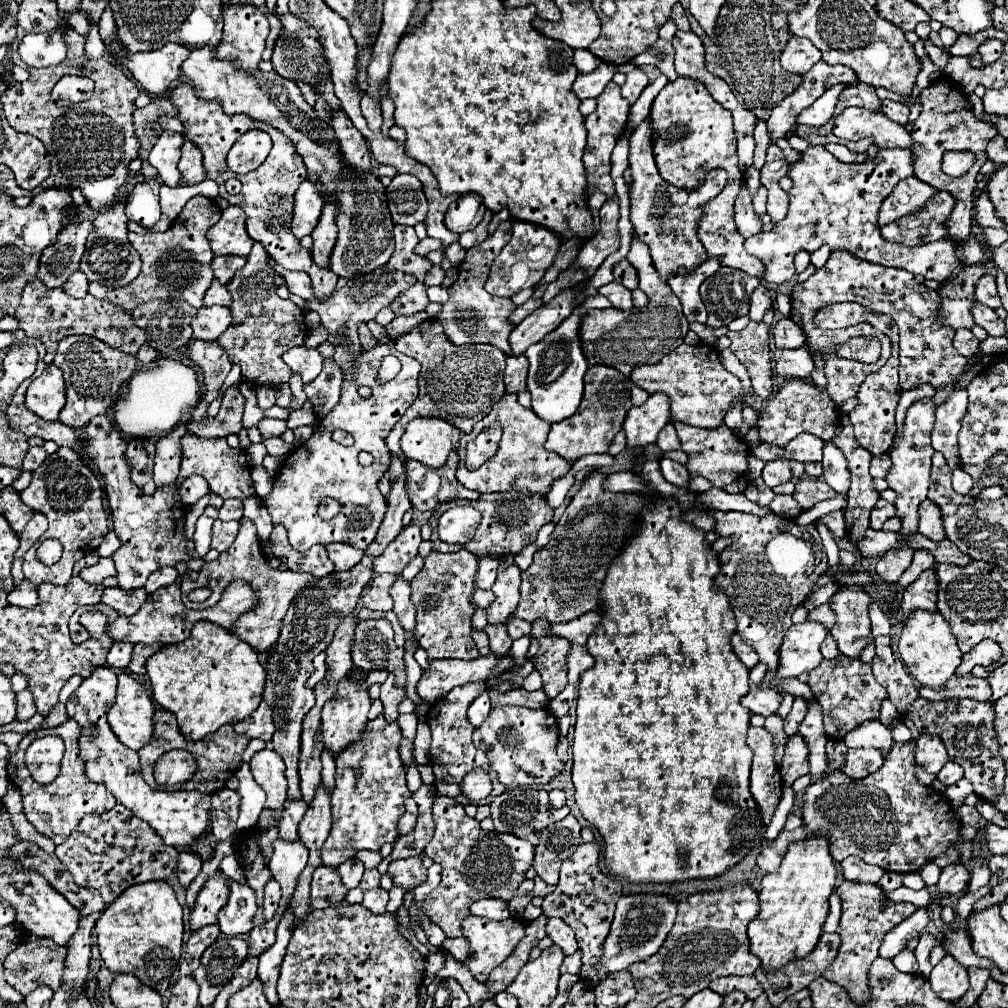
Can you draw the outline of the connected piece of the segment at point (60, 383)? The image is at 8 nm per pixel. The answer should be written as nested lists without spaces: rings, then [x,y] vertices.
[[[46,365],[44,373],[40,377],[36,377],[28,391],[26,391],[26,407],[36,413],[38,417],[46,419],[46,421],[56,421],[62,407],[66,405],[66,387],[64,387],[64,377],[62,377],[62,371],[56,367],[56,365]]]

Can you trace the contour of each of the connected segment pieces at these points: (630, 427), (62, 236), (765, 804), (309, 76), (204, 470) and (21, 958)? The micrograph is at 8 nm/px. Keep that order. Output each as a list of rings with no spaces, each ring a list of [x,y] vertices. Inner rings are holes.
[[[654,393],[644,405],[632,407],[624,421],[628,449],[646,447],[650,443],[656,443],[656,437],[666,423],[670,423],[668,395]]]
[[[92,221],[66,225],[58,233],[56,243],[44,249],[36,277],[48,287],[62,287],[68,275],[72,275],[72,271],[78,269],[90,231]]]
[[[750,727],[748,747],[754,751],[752,761],[752,775],[750,775],[750,793],[756,801],[756,807],[760,811],[762,823],[768,825],[772,819],[774,809],[778,807],[780,795],[782,795],[782,781],[778,767],[774,763],[774,745],[772,735],[764,727]]]
[[[292,13],[280,17],[280,21],[282,21],[282,31],[276,39],[276,47],[274,47],[274,55],[272,55],[274,71],[278,75],[282,75],[284,79],[290,79],[290,81],[296,81],[296,83],[302,81],[302,83],[316,87],[316,81],[320,81],[320,75],[331,76],[330,63],[326,61],[322,43],[318,41],[320,39],[318,31],[312,25],[308,25],[306,21],[294,17]]]
[[[188,433],[182,439],[182,449],[184,449],[184,453],[182,453],[184,457],[182,457],[182,469],[176,479],[176,485],[180,485],[180,479],[186,479],[192,473],[198,473],[198,475],[206,477],[210,491],[220,495],[222,499],[238,497],[244,501],[244,499],[256,495],[252,479],[250,479],[250,465],[246,461],[246,453],[242,449],[228,447],[226,439],[200,439],[200,437]]]
[[[38,939],[30,945],[18,945],[4,961],[4,979],[6,983],[10,983],[16,991],[20,991],[24,997],[40,987],[40,985],[46,985],[50,989],[60,989],[60,975],[62,975],[62,969],[64,969],[64,947],[56,945],[52,939]],[[16,967],[26,967],[26,973],[24,975],[14,975],[12,971]]]

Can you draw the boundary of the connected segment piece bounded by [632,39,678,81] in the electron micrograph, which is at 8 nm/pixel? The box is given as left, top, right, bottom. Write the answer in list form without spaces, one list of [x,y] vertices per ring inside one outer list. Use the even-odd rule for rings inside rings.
[[[658,39],[652,43],[652,47],[648,47],[648,51],[640,53],[636,59],[632,59],[632,63],[636,67],[640,65],[654,65],[658,67],[666,77],[668,81],[676,81],[676,69],[672,67],[672,43],[670,41],[664,41],[664,39]]]

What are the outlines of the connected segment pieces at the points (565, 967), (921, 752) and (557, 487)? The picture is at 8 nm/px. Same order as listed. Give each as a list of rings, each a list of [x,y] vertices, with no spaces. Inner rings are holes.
[[[576,951],[576,953],[570,955],[570,957],[564,957],[560,971],[562,971],[562,973],[578,973],[578,971],[580,971],[580,959],[582,959],[580,951]]]
[[[922,733],[916,741],[916,761],[928,771],[928,773],[938,773],[950,759],[946,753],[946,747],[940,737]]]
[[[554,481],[550,491],[548,491],[548,495],[546,495],[548,497],[548,505],[552,509],[558,509],[564,503],[566,493],[568,493],[568,481]]]

